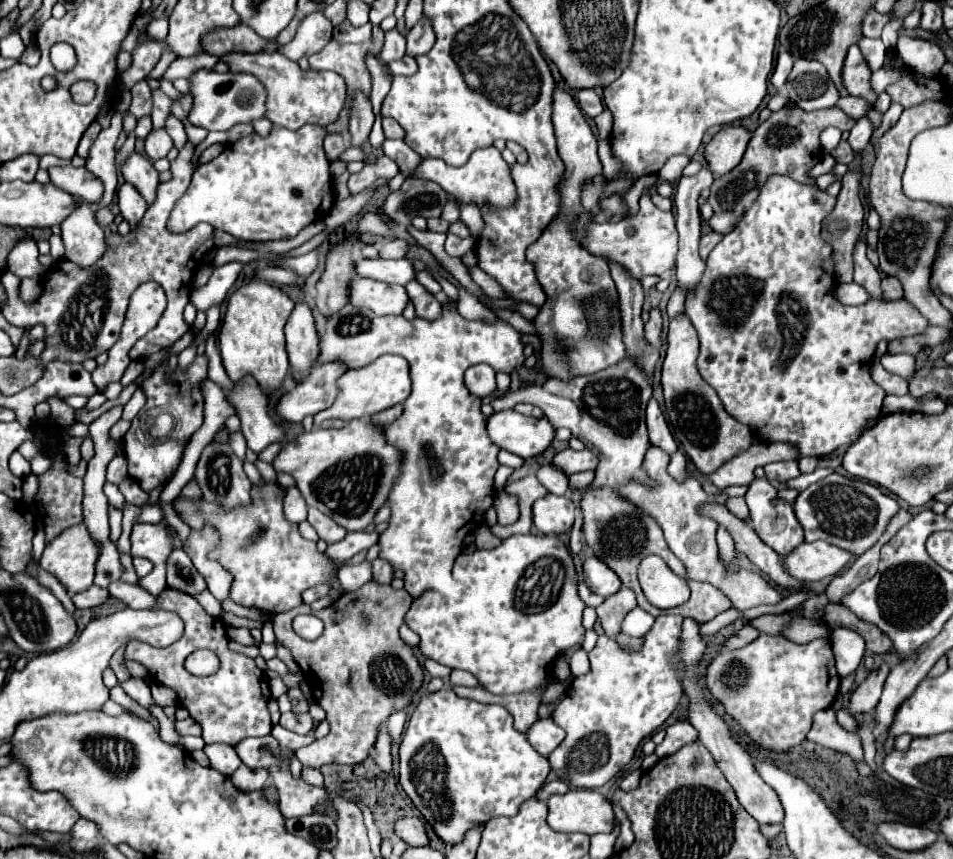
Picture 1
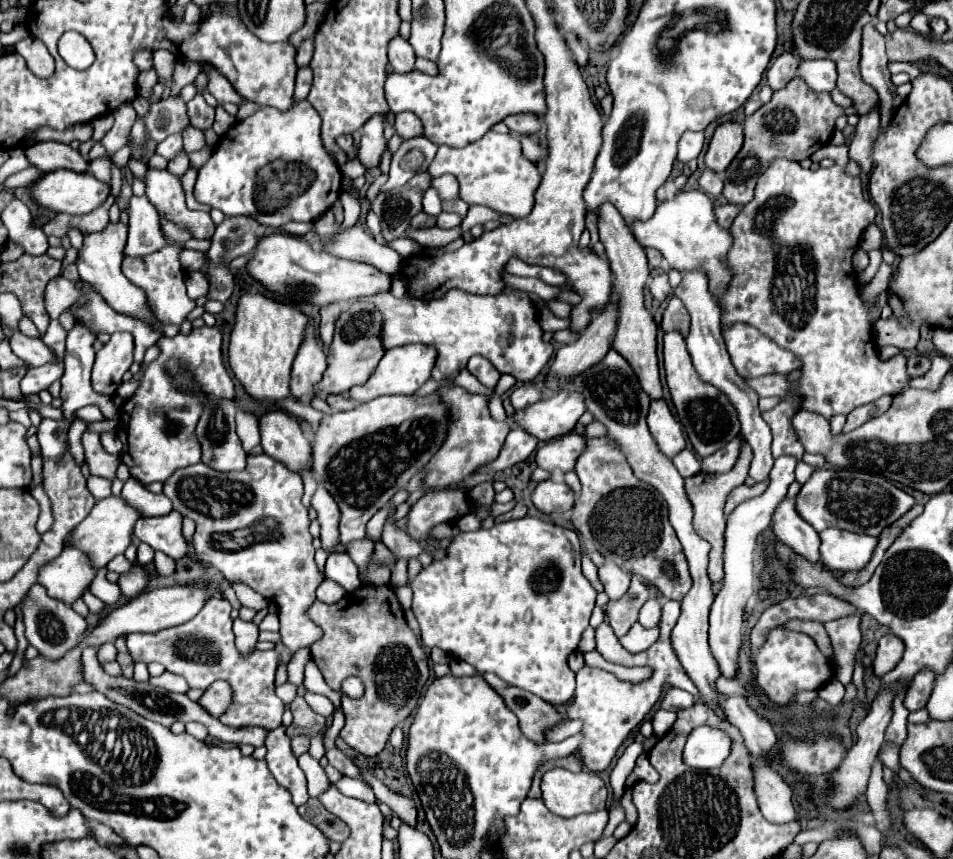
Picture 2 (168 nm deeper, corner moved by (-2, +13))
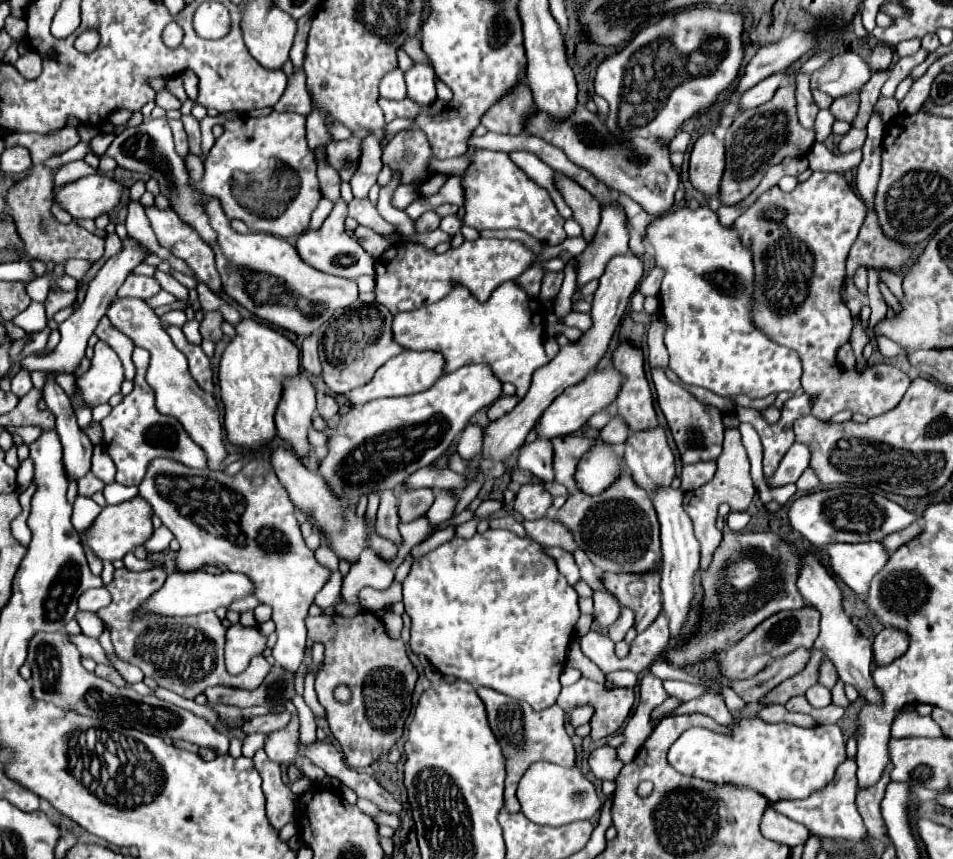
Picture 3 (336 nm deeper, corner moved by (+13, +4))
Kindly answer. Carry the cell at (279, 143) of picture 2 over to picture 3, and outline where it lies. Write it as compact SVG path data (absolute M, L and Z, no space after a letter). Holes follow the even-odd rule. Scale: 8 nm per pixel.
M269 113L265 117L233 117L227 119L223 123L223 135L215 141L215 145L211 147L207 159L205 159L205 175L203 181L199 185L201 193L203 193L203 201L217 197L225 209L225 215L229 219L241 219L247 223L247 227L251 231L263 231L263 233L271 233L277 237L297 237L303 231L309 229L309 221L311 221L311 213L315 211L319 199L321 199L321 191L319 191L319 181L317 181L317 163L315 163L315 155L307 145L305 139L305 117L301 117L299 113ZM235 171L241 171L245 175L261 175L261 179L267 175L265 183L261 181L261 187L257 189L249 189L245 187L241 191L241 199L239 199L239 191L235 189Z

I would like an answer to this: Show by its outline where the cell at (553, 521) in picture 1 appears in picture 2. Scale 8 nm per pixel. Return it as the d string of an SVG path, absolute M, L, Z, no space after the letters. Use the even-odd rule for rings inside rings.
M544 480L532 492L532 502L544 514L566 512L574 504L574 492L566 484L558 484L554 480Z

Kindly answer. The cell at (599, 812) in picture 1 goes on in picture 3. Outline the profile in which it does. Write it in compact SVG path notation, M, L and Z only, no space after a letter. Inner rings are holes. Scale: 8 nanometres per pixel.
M533 763L527 773L521 777L517 787L517 799L521 803L521 811L527 819L537 825L565 825L579 819L591 819L601 811L605 797L597 795L591 781L583 777L579 767L561 767L555 763Z

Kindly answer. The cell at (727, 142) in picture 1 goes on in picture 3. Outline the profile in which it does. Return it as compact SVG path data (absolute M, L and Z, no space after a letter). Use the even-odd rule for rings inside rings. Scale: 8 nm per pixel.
M703 133L689 157L689 181L705 197L717 197L725 169L725 149L713 133Z

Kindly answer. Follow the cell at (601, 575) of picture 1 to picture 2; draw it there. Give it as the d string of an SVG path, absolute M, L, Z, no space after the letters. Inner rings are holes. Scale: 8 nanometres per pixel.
M604 562L598 568L598 578L604 584L604 592L610 596L610 600L618 600L630 586L630 574L612 562Z

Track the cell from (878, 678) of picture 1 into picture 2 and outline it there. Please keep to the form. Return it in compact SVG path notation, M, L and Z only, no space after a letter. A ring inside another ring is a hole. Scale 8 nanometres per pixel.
M882 636L878 642L878 650L876 650L876 658L872 664L872 670L878 678L882 678L886 672L890 672L894 668L894 664L900 662L900 656L904 652L904 646L900 644L900 640L896 640L896 636Z

